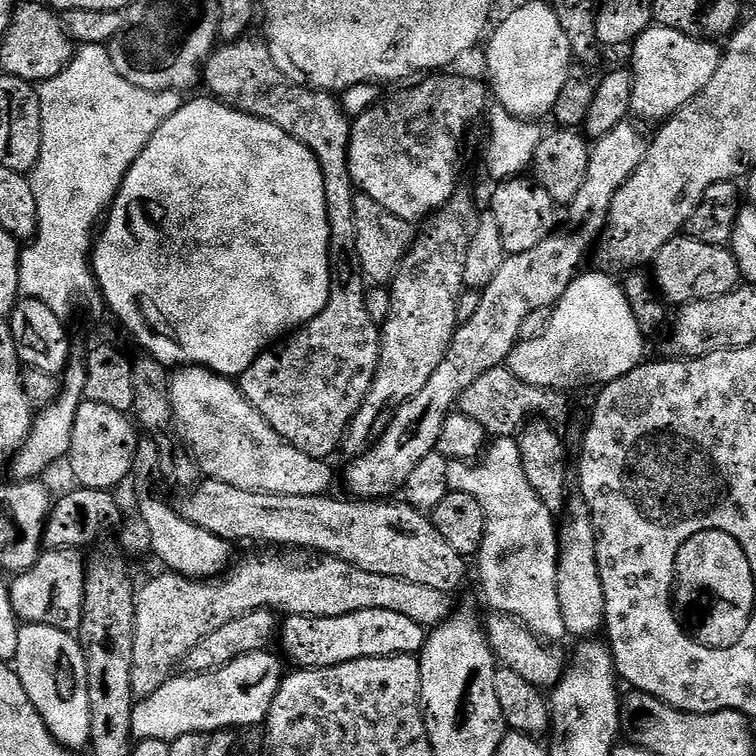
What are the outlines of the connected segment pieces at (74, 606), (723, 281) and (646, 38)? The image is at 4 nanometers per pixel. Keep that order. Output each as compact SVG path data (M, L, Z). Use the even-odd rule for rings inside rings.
M54 548L45 551L30 570L19 573L11 581L9 590L17 621L24 624L45 624L69 633L79 633L88 577L84 556L83 551L75 548Z
M687 234L666 242L666 246L662 246L662 250L658 250L658 254L650 261L650 268L657 293L669 305L676 304L675 306L706 298L722 298L722 294L730 294L742 283L740 267L731 247L706 246L706 242L698 242Z
M650 26L639 38L634 41L636 53L632 56L632 110L631 115L637 121L645 120L653 126L659 125L678 110L682 110L706 86L710 86L710 78L714 78L714 70L718 70L722 48L719 43L713 42L707 38L697 38L687 36L673 28L661 28L659 26Z

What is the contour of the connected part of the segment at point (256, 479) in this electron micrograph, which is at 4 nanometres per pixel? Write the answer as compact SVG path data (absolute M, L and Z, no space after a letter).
M184 366L171 373L169 394L173 404L173 418L179 439L195 460L201 473L207 479L226 482L226 486L238 486L238 490L286 494L287 496L322 496L333 491L332 472L323 460L316 460L310 454L302 454L284 441L266 422L258 410L244 397L235 379L220 376L209 368Z

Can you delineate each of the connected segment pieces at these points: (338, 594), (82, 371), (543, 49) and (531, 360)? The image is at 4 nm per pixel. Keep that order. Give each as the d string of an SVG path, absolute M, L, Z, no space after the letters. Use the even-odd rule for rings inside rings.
M272 550L269 552L272 552L269 556L248 556L241 564L239 562L233 563L230 570L223 573L222 578L191 580L188 576L178 576L174 572L165 571L163 573L164 576L154 577L145 588L141 587L137 591L136 617L134 618L134 654L132 655L133 697L143 698L154 694L154 690L158 690L158 686L162 686L166 681L172 679L174 673L179 669L176 667L179 664L181 667L182 661L187 657L189 652L196 649L198 642L202 642L210 634L214 634L214 630L222 630L222 626L226 626L226 622L234 622L238 618L242 618L259 608L267 608L277 614L313 616L314 618L338 618L342 614L354 614L358 610L391 610L398 614L403 614L406 618L411 618L413 622L418 622L418 626L422 626L425 630L436 628L444 620L448 619L454 611L454 605L452 605L453 597L449 593L438 590L434 586L422 586L422 582L406 582L402 578L390 578L390 574L370 574L370 570L358 570L358 566L354 566L345 560L337 560L335 556L305 554L300 550Z
M78 358L69 359L68 367L62 373L62 391L60 397L50 406L39 409L32 421L32 429L26 438L26 442L17 450L16 455L10 461L12 468L11 479L19 482L22 480L40 480L44 471L51 463L67 457L70 450L70 442L74 434L74 418L78 406L82 403L82 397L86 390L86 366L84 360Z
M547 2L524 4L517 12L510 13L494 32L495 28L487 37L486 45L487 79L495 103L525 122L539 121L539 116L547 117L574 68L570 42L566 42L566 34L562 34L554 10Z
M607 271L587 272L577 275L564 295L564 332L553 331L550 339L520 340L509 354L506 367L522 382L567 393L568 388L609 384L645 363L646 334L638 326L634 310L630 310L621 281L607 276L612 275Z

